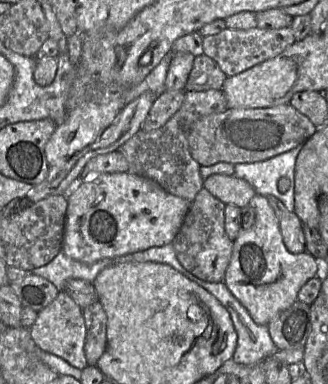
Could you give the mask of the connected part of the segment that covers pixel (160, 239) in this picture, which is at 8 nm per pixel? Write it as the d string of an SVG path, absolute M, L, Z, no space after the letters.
M129 171L82 178L65 196L68 205L62 250L87 264L173 243L191 206L156 182Z

